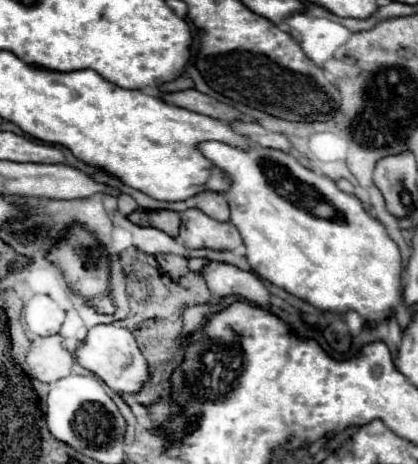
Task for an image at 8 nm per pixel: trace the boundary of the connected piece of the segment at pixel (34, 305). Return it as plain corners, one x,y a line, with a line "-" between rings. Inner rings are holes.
34,296
26,308
26,324
28,330
38,334
38,336
52,336
58,334
62,322
64,322
64,312
60,310
60,306
50,298
50,296

